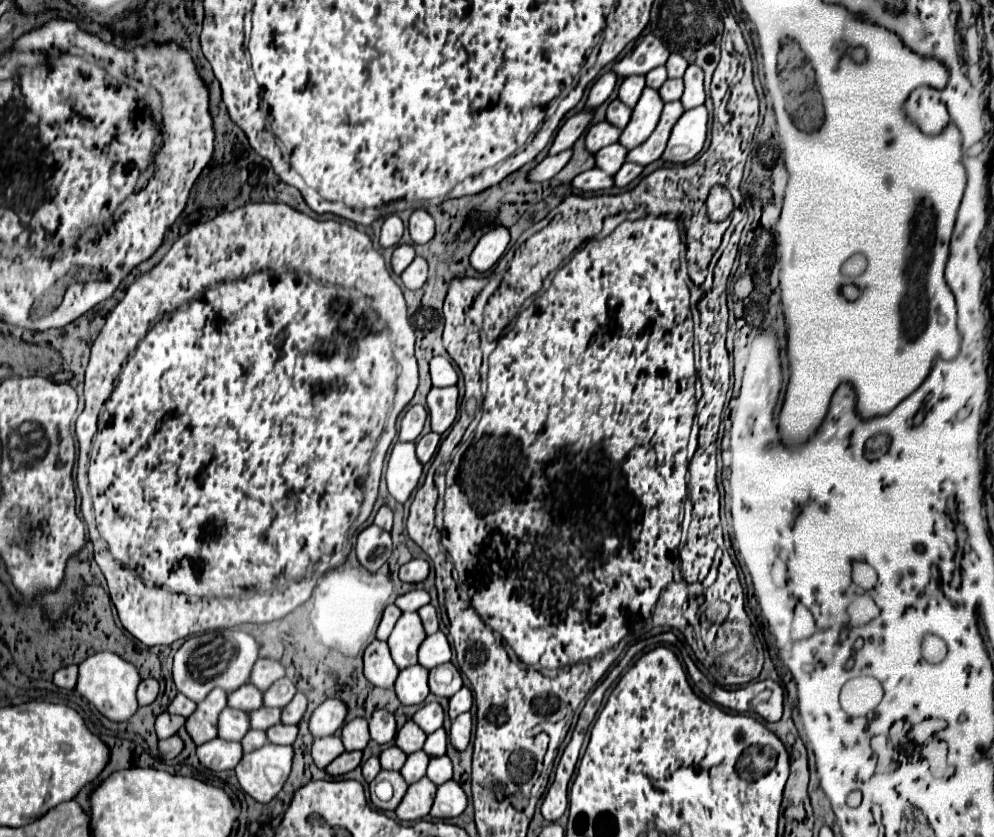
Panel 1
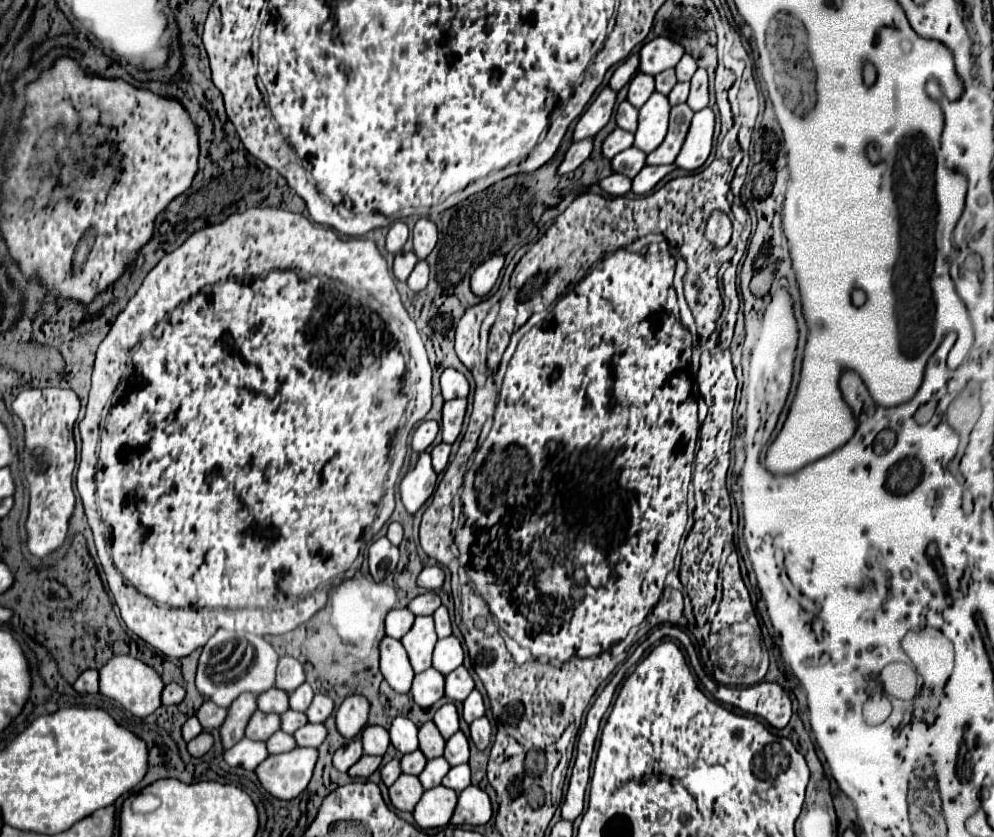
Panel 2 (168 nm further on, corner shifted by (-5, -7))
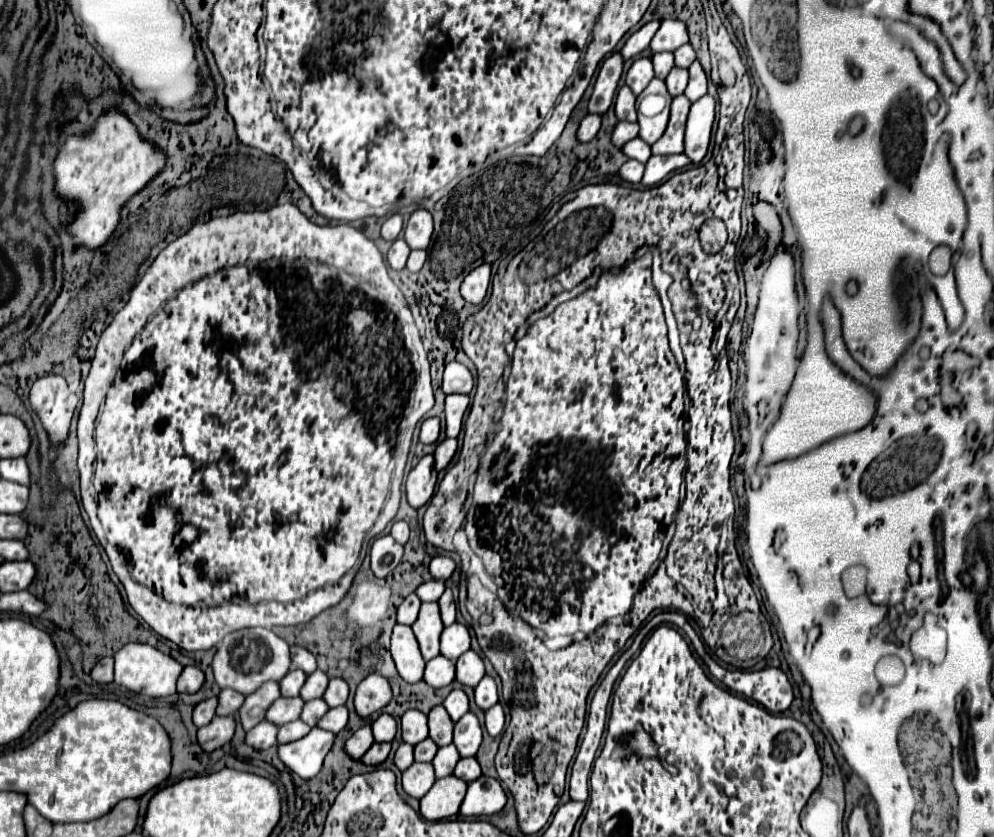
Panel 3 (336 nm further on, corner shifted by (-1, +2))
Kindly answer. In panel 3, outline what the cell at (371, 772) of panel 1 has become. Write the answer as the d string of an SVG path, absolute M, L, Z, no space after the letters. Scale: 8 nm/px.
M401 744L399 750L395 752L395 764L399 770L407 770L411 764L413 764L413 746L411 744Z

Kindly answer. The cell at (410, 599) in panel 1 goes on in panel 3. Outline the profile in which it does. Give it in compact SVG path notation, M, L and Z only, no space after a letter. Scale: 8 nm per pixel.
M431 580L431 582L421 584L415 592L423 602L433 602L433 600L439 600L441 594L445 592L445 584L441 580Z

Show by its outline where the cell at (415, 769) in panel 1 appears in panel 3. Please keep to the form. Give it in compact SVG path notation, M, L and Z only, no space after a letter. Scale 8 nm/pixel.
M453 744L439 748L437 758L433 760L433 766L435 766L435 774L437 774L437 778L451 776L453 770L455 770L455 766L457 766L457 762L459 762L459 758L461 758L461 756L459 756L459 752L457 752L457 748L455 748Z

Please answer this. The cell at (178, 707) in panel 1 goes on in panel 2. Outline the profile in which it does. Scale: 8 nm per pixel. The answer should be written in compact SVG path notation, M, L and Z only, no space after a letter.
M205 701L205 703L197 709L195 717L199 719L199 723L201 723L203 729L211 731L211 729L217 729L217 727L221 725L221 719L225 719L225 709L223 709L223 707L217 707L215 703Z

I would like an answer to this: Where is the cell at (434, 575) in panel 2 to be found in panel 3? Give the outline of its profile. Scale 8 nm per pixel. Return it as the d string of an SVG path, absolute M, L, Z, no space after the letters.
M435 556L435 558L431 560L431 566L429 566L433 578L435 578L435 580L441 580L441 582L449 580L451 574L455 572L455 568L457 568L457 564L455 564L455 560L451 560L449 556Z

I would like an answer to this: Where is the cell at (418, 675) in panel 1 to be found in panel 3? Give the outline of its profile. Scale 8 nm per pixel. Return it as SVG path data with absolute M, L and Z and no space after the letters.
M437 656L437 658L429 660L425 666L425 678L423 680L433 688L449 686L455 680L455 662L445 658L445 656Z

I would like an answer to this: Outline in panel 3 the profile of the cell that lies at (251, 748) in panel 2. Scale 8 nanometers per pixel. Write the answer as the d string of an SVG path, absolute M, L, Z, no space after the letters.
M263 720L261 724L257 724L253 730L247 732L247 744L257 748L257 750L267 750L271 746L277 744L277 730L279 726L269 722L269 720Z

